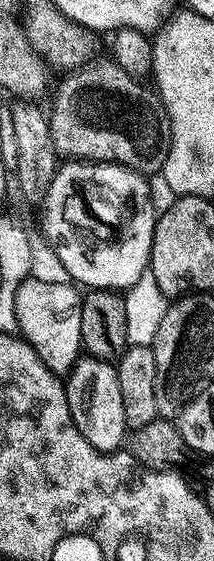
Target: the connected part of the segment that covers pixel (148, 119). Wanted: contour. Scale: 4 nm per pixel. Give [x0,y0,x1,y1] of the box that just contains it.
[49,60,171,174]

